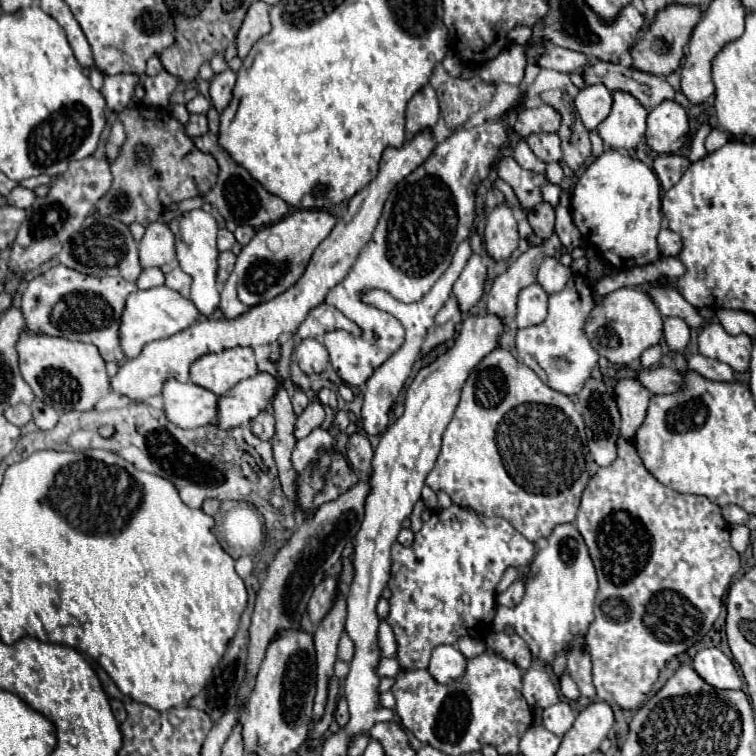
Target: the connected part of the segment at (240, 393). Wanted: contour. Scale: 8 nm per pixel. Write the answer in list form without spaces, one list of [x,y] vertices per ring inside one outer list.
[[[257,373],[251,379],[237,383],[231,391],[219,397],[217,425],[221,429],[231,429],[255,419],[271,405],[279,385],[283,385],[283,381],[269,373]]]

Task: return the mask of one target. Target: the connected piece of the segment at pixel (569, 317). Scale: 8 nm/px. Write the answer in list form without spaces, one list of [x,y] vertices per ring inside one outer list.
[[[573,275],[565,289],[549,297],[549,315],[541,325],[519,329],[515,335],[518,359],[539,373],[539,377],[555,391],[563,395],[577,395],[583,383],[589,379],[593,367],[597,365],[599,353],[591,347],[583,327],[587,325],[587,315],[595,307],[593,291],[583,275]]]

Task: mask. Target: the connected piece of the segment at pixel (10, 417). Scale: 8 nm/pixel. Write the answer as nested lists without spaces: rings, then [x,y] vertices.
[[[13,405],[13,407],[7,407],[5,409],[5,417],[9,423],[17,425],[17,427],[23,427],[31,421],[31,409],[27,405]]]

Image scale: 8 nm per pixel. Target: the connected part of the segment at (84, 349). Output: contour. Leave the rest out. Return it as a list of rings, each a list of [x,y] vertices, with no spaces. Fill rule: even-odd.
[[[23,331],[17,341],[19,369],[35,397],[55,407],[55,411],[93,411],[97,401],[111,393],[111,381],[105,371],[105,361],[99,349],[91,343],[69,341],[63,337],[49,337]]]

